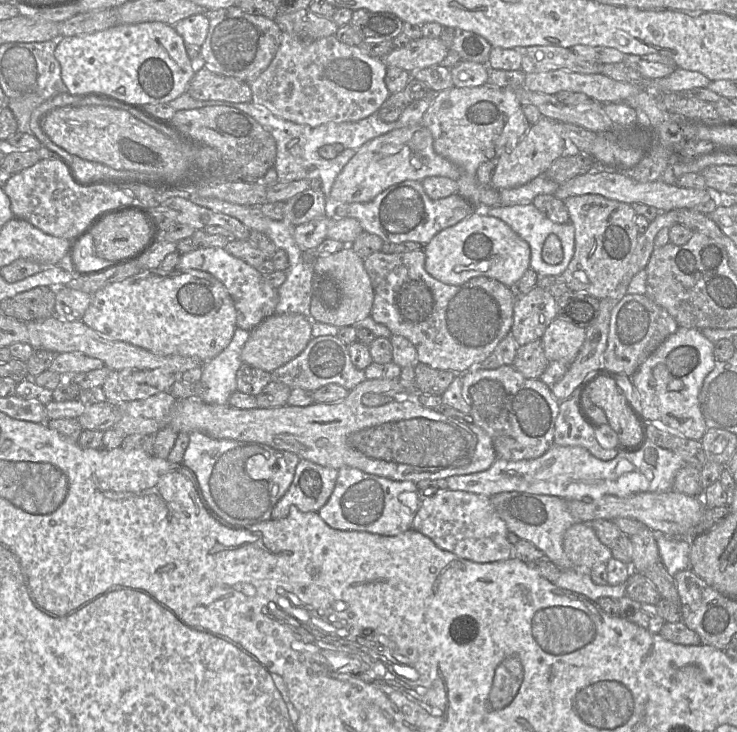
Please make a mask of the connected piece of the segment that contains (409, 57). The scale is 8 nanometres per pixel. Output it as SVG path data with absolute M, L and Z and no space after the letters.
M421 37L403 48L394 48L383 60L387 67L396 66L410 73L438 65L450 49L440 38Z

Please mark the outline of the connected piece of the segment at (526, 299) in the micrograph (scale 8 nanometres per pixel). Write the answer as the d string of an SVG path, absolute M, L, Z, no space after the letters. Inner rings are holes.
M536 285L527 294L516 298L511 334L519 346L541 339L557 317L554 296Z

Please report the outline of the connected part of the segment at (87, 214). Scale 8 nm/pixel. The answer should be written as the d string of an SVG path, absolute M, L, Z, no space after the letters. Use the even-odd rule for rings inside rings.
M50 158L40 159L33 166L11 175L3 190L10 199L14 217L69 242L101 212L128 206L134 200L129 192L114 186L79 186L63 161Z

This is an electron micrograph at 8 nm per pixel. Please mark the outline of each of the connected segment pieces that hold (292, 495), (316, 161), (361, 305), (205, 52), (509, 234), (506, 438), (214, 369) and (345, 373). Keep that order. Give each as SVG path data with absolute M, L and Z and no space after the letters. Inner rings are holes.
M300 459L288 490L272 510L272 520L287 518L291 506L303 513L317 513L329 500L337 477L338 469Z
M187 92L170 101L168 104L176 111L196 109L205 106L229 106L239 109L253 117L264 129L271 133L276 142L275 163L261 178L261 183L264 186L269 187L279 182L290 182L301 179L310 181L314 178L320 179L322 182L322 192L326 200L325 216L329 219L335 217L336 207L339 204L343 204L337 203L331 198L330 191L332 185L345 165L355 155L356 150L366 142L378 136L386 134L391 130L401 128L399 119L395 122L384 122L379 117L378 112L356 122L329 122L312 127L277 117L266 107L255 104L252 101L246 103L233 103L219 100L199 101L192 98ZM334 143L342 144L345 147L345 150L334 159L326 160L322 158L318 153L319 148Z
M344 246L340 251L328 254L317 255L313 259L313 270L315 281L318 279L330 279L339 290L339 303L335 307L327 307L313 294L310 301L310 316L312 321L330 324L339 327L353 326L371 315L374 290L370 277L364 267L364 259L359 257L351 246Z
M238 6L205 11L209 18L209 30L201 46L201 65L206 65L215 73L251 82L259 76L273 60L281 43L281 34L274 19L247 13Z
M481 210L457 224L438 232L423 245L425 269L437 280L450 285L461 285L477 276L496 279L510 287L530 268L531 249L504 221Z
M512 365L497 369L473 368L457 375L462 375L462 393L471 407L470 415L491 437L497 458L508 461L535 459L554 444L560 401L539 378L528 379Z
M236 328L230 344L202 367L200 383L204 390L200 400L207 404L227 405L232 393L237 391L236 375L240 368L241 351L250 337L248 330Z
M325 335L312 338L306 348L294 359L277 368L271 373L272 381L281 382L291 389L302 388L315 391L327 384L339 384L349 391L366 380L364 370L358 369L351 361L348 346L336 335Z

